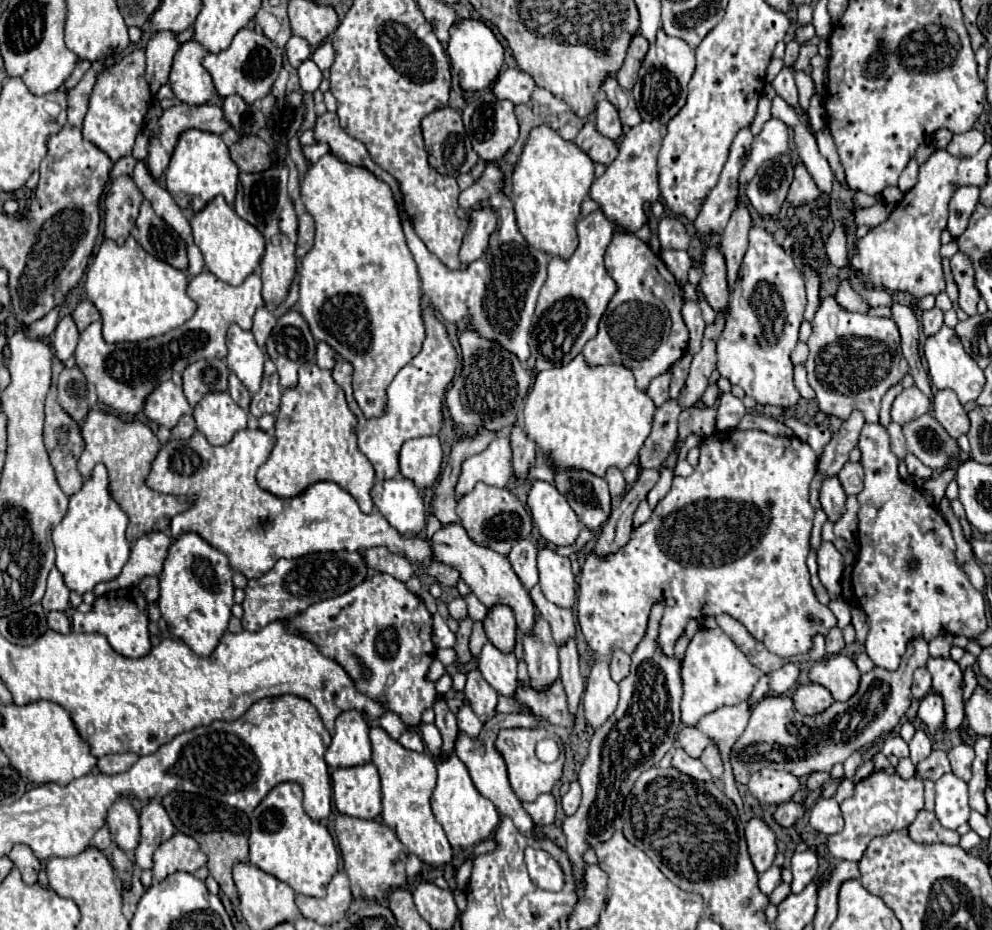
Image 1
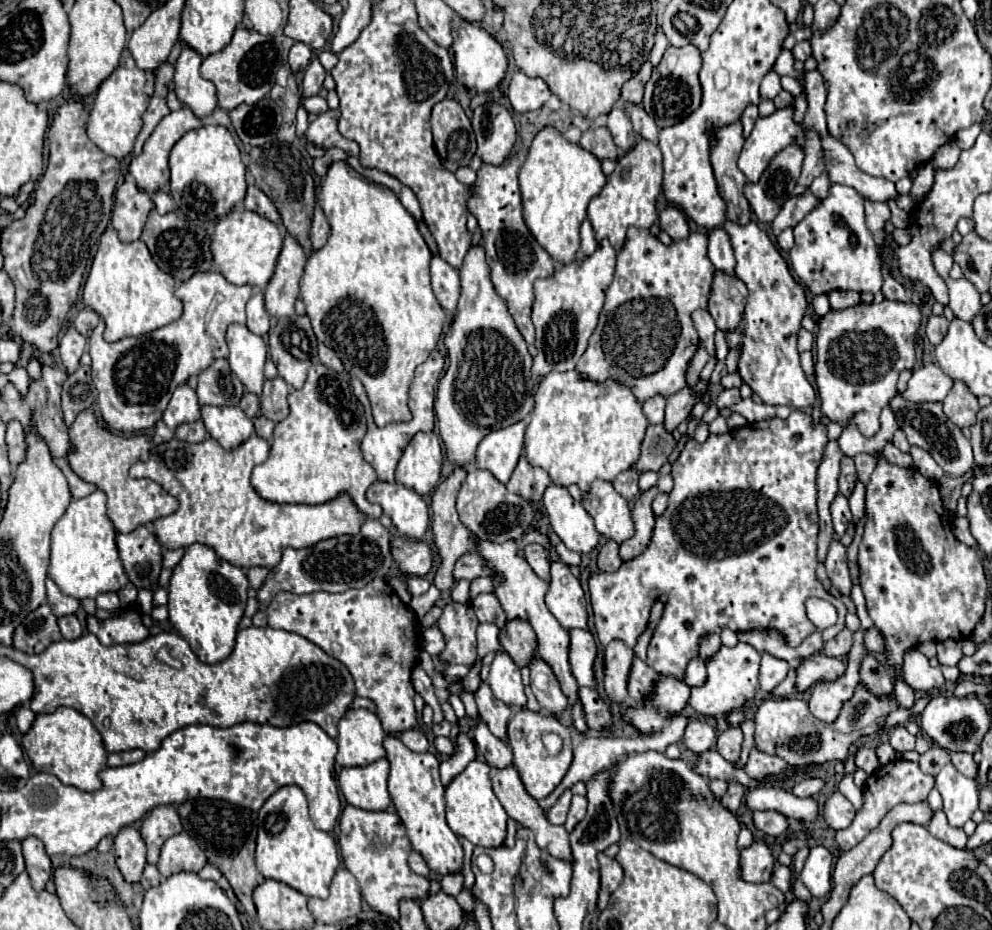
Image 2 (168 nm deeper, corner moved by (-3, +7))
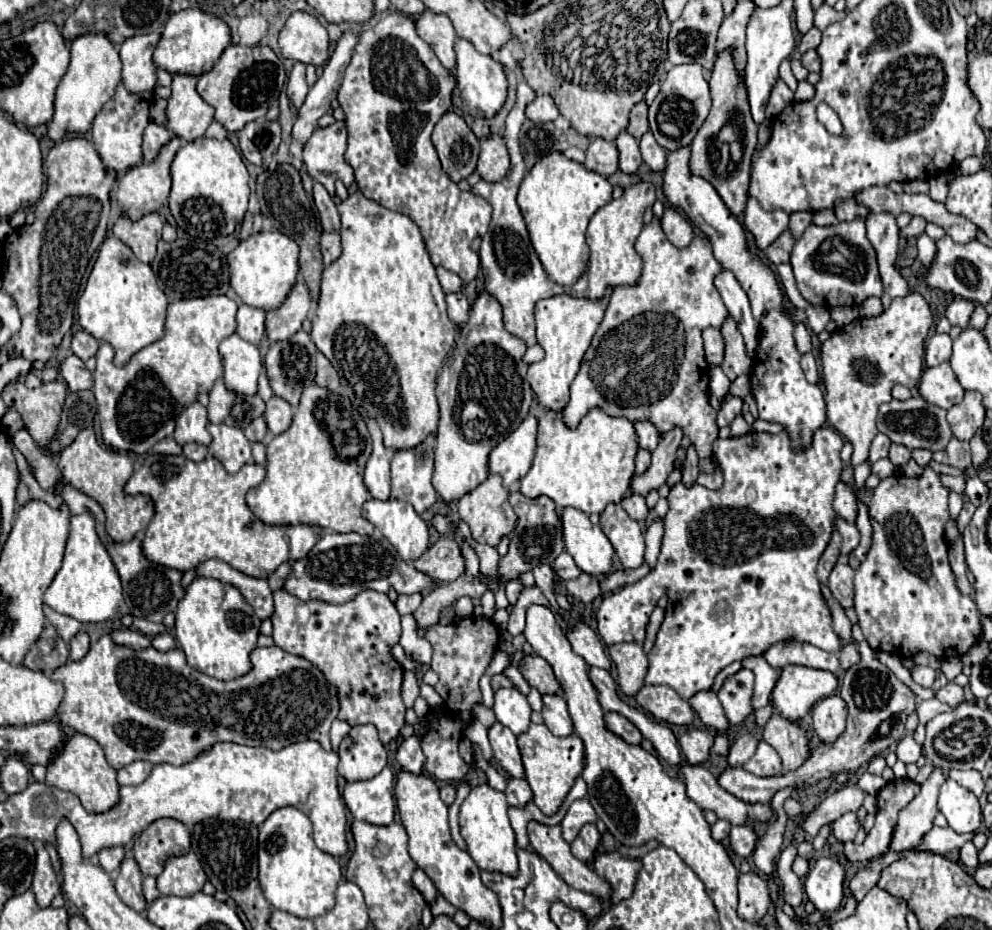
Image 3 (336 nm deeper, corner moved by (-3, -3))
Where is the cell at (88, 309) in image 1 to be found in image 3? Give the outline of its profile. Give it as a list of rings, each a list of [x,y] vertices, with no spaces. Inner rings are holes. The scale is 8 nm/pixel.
[[[78,331],[72,339],[72,353],[82,361],[88,361],[92,355],[96,355],[98,347],[100,347],[100,341],[88,335],[86,331]]]

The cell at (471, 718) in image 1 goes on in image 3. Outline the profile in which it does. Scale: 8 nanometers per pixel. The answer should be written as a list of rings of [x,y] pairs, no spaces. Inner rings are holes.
[[[508,777],[508,787],[504,795],[512,807],[524,807],[528,801],[532,801],[532,789],[524,779],[518,781],[514,777]]]

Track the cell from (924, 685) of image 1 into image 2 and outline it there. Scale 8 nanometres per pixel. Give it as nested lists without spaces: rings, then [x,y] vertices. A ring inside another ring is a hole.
[[[910,649],[904,655],[904,681],[916,693],[928,693],[944,685],[942,671],[930,667],[928,657],[924,657],[918,649]]]

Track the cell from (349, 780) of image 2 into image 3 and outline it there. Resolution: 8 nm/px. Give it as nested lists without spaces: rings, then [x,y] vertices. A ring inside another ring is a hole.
[[[384,767],[372,779],[346,783],[342,797],[354,819],[372,825],[390,825],[396,809],[392,769]]]

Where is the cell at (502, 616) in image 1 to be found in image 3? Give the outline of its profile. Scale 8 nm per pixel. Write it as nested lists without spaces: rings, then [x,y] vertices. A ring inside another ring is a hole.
[[[526,655],[524,661],[520,663],[520,671],[522,671],[524,679],[530,683],[530,687],[538,689],[542,695],[544,693],[550,693],[550,695],[562,693],[562,687],[558,683],[558,679],[554,677],[552,667],[542,657]]]

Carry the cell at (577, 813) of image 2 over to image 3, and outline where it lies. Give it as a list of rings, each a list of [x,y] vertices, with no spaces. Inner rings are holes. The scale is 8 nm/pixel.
[[[584,825],[582,833],[578,833],[576,841],[572,843],[572,853],[584,863],[594,863],[600,847],[600,831],[594,825]]]

